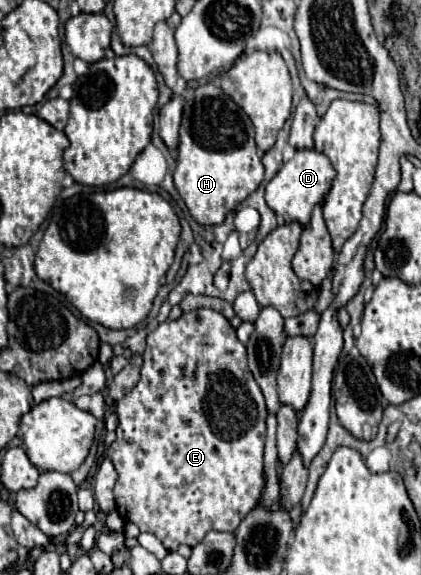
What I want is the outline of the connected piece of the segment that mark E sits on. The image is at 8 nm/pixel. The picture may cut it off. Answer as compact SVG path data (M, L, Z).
M195 309L189 313L183 313L177 321L165 321L161 323L153 333L147 337L147 349L143 355L143 369L139 383L125 395L121 401L117 401L117 415L119 415L119 427L117 427L117 439L111 443L107 457L113 461L119 479L115 485L115 501L117 501L117 513L123 515L125 521L135 523L141 533L153 533L157 539L163 541L163 545L169 551L175 551L179 545L195 547L209 531L235 531L245 519L245 515L259 503L261 493L265 489L265 475L263 475L263 443L265 443L265 399L255 383L251 371L247 369L247 351L245 345L239 343L235 329L231 323L213 309Z

